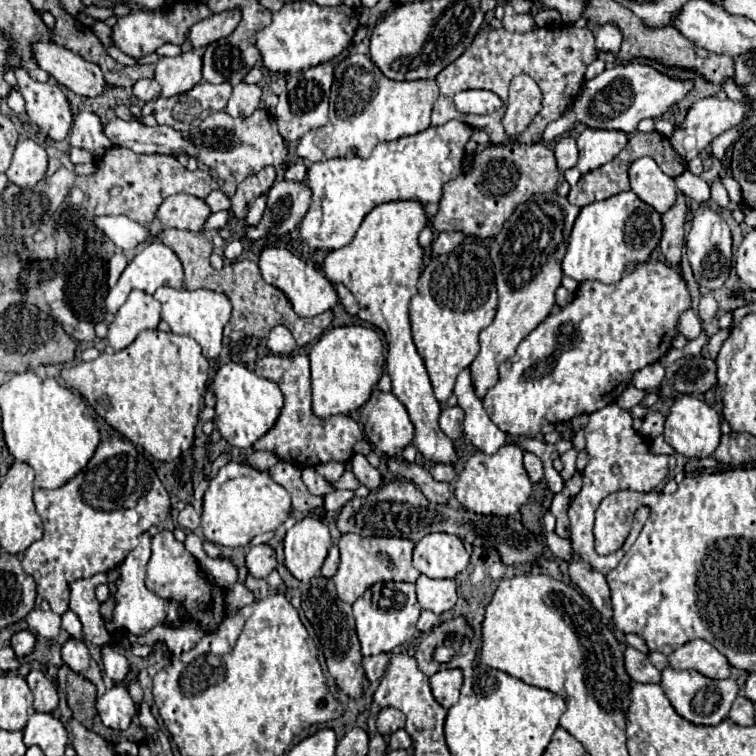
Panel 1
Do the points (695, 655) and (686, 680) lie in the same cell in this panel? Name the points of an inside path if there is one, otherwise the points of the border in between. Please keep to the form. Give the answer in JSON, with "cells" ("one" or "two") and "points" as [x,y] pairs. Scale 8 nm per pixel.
{"cells":"two","points":[[669,665],[674,670],[679,671],[697,670],[698,672],[700,672],[700,674],[708,676],[708,678],[726,679],[731,676]]}

